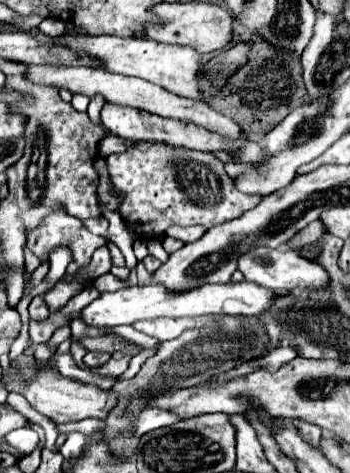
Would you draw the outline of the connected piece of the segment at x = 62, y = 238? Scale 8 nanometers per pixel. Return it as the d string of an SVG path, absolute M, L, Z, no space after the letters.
M63 208L47 214L41 224L29 232L27 236L29 248L39 256L45 258L55 246L67 244L73 250L73 260L67 268L67 274L75 274L83 266L89 264L91 254L107 244L103 236L95 236L89 230L85 230L81 220L75 220L75 216L67 214Z

